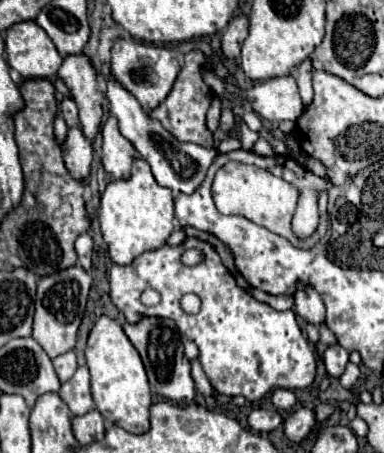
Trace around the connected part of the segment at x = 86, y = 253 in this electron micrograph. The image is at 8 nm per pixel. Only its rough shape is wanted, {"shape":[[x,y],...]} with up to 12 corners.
{"shape":[[89,233],[77,237],[75,251],[85,271],[91,269],[93,239]]}

